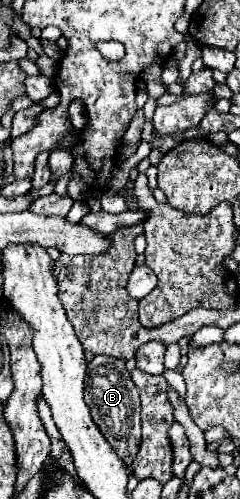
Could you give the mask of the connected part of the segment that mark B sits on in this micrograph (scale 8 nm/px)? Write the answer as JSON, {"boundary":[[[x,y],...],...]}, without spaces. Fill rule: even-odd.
{"boundary":[[[97,355],[85,373],[85,403],[91,407],[91,417],[109,445],[115,449],[119,459],[129,467],[139,451],[141,441],[141,419],[139,419],[139,393],[131,385],[129,371],[123,359]]]}

